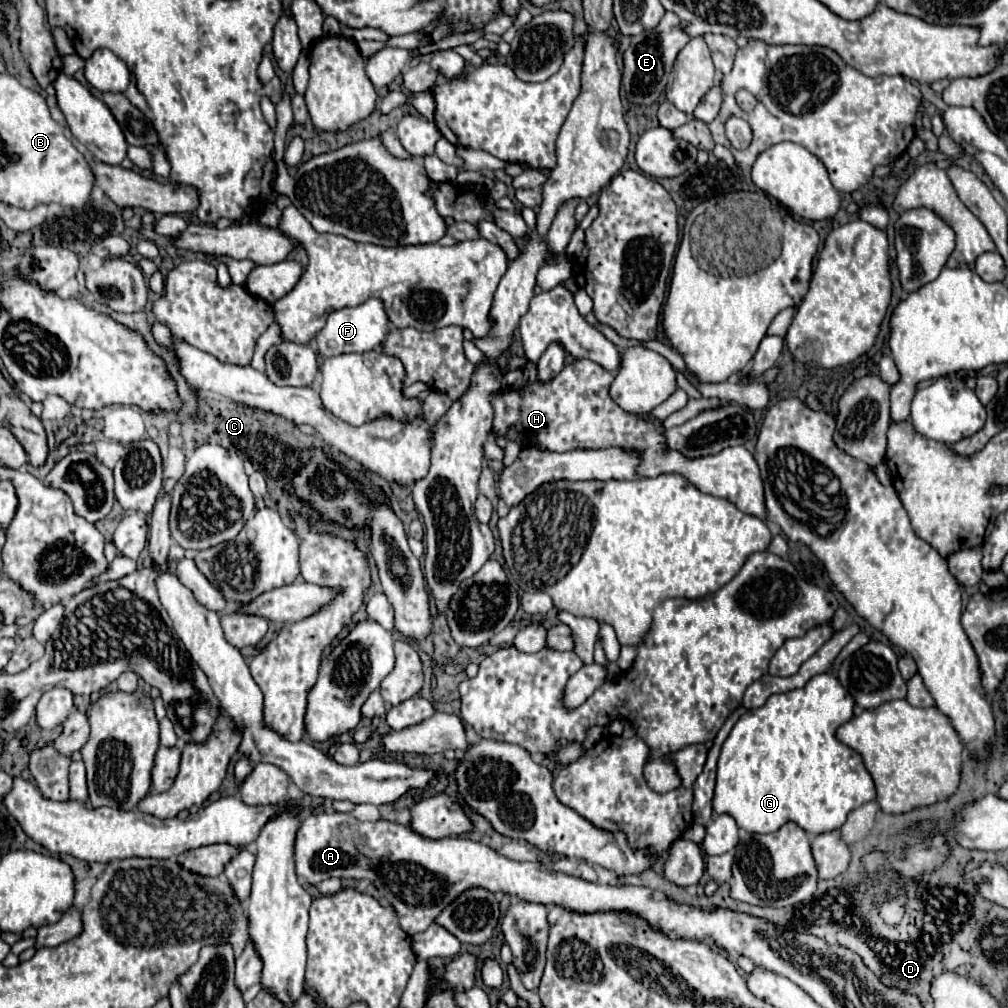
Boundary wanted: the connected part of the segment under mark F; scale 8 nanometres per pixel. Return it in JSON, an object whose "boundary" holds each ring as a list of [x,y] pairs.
{"boundary":[[[368,299],[356,307],[344,307],[344,309],[332,311],[328,315],[324,329],[320,329],[316,335],[318,353],[322,357],[336,357],[342,353],[372,351],[374,347],[378,347],[384,341],[386,327],[388,327],[388,317],[386,317],[386,311],[384,311],[384,305],[380,303],[380,299]]]}

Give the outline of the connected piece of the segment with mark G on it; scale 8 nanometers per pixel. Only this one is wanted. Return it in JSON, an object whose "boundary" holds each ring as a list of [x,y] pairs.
{"boundary":[[[820,673],[804,687],[770,695],[762,707],[746,711],[722,745],[712,801],[714,811],[732,815],[738,827],[750,833],[772,833],[788,821],[794,821],[814,835],[840,829],[850,811],[876,797],[874,781],[866,771],[862,757],[840,743],[834,735],[842,723],[852,719],[852,709],[854,699],[844,691],[844,687],[840,687],[838,679],[830,673]]]}

